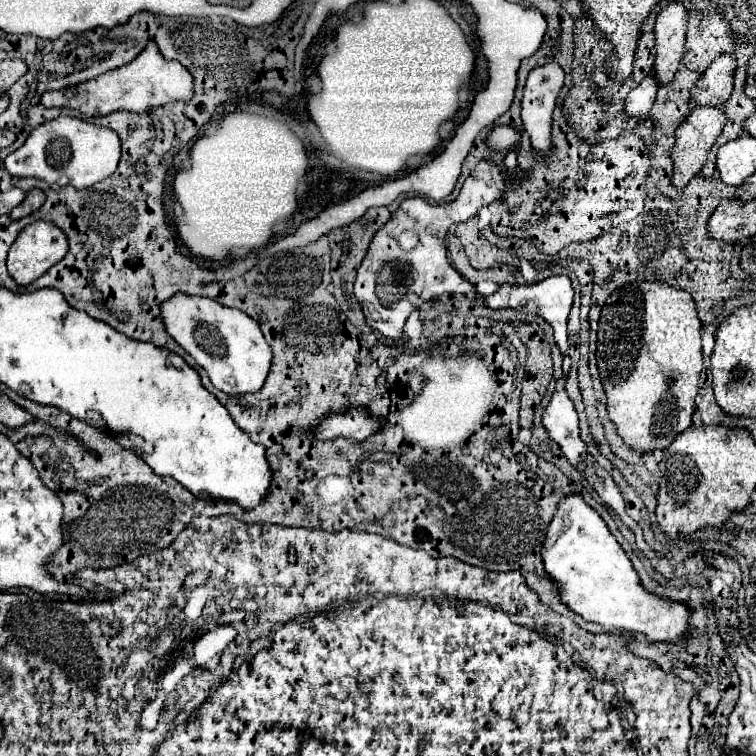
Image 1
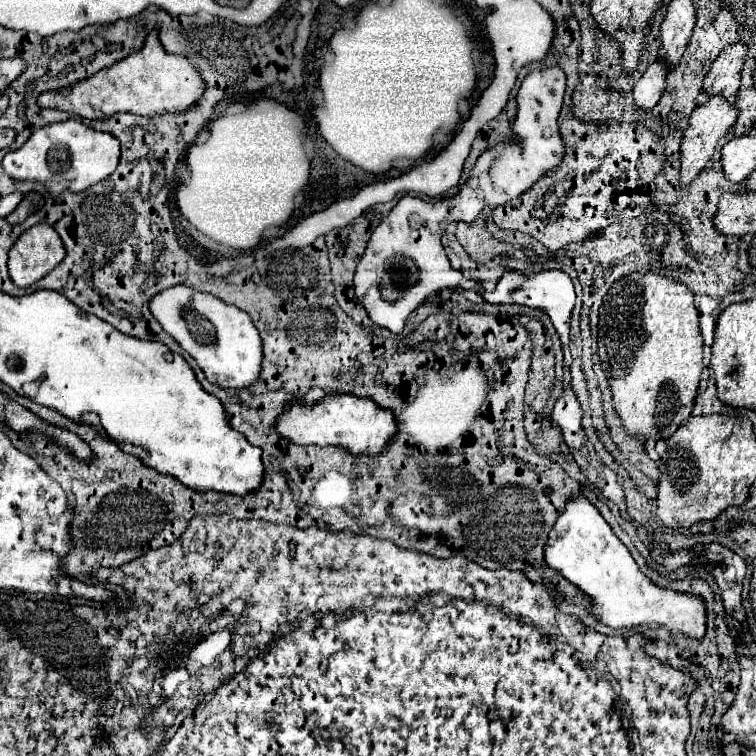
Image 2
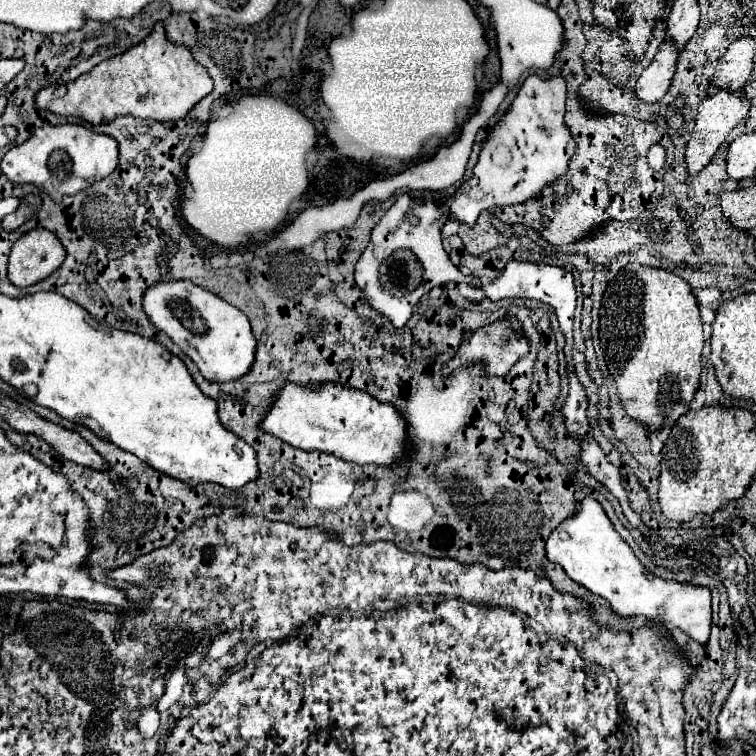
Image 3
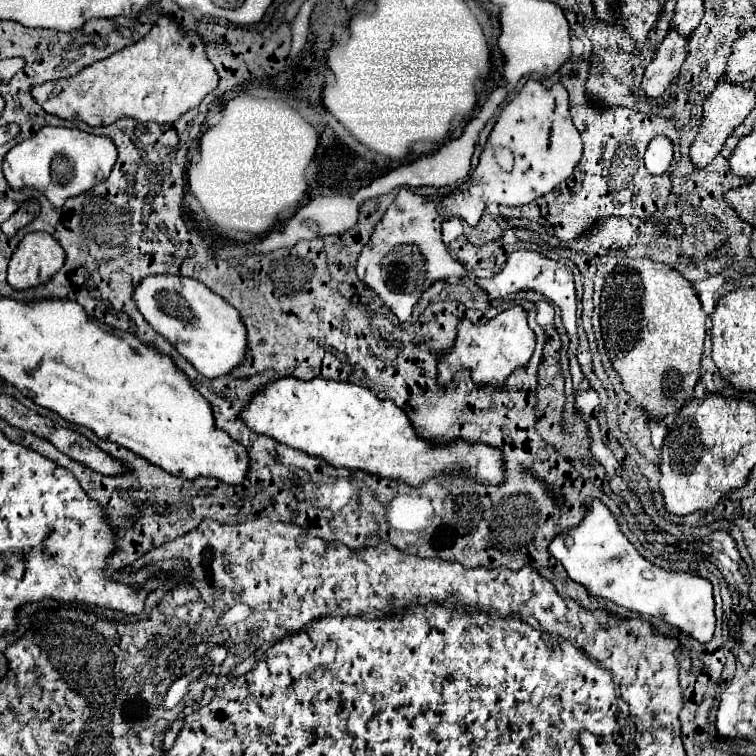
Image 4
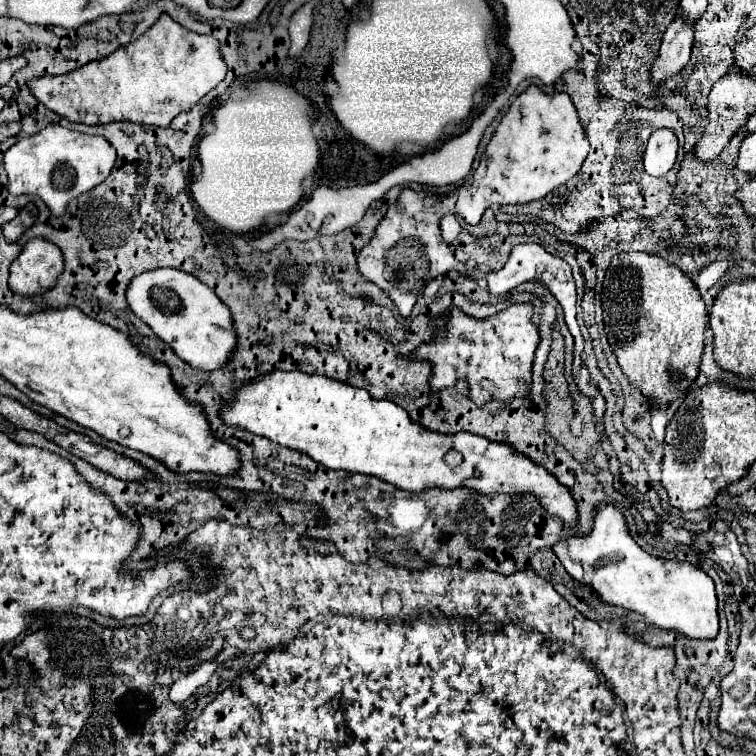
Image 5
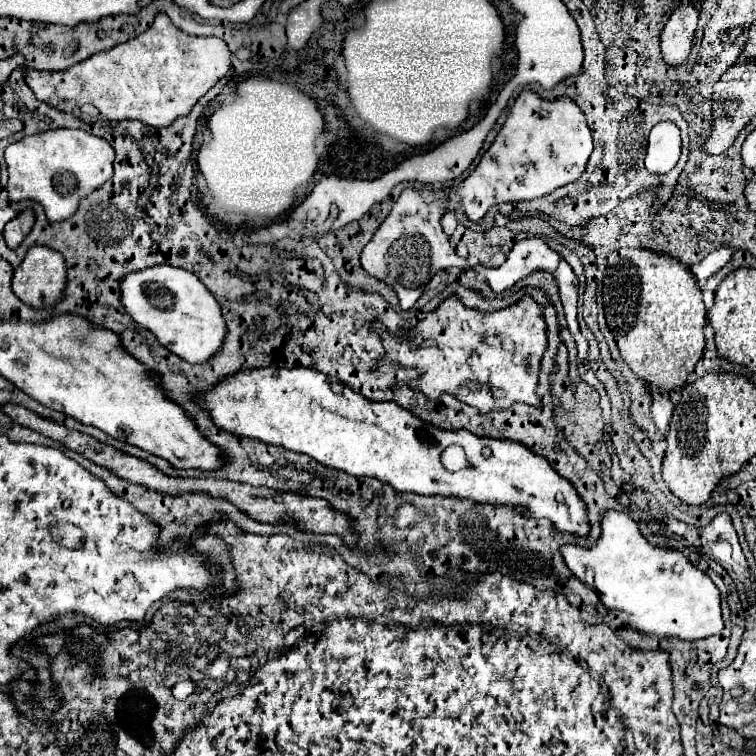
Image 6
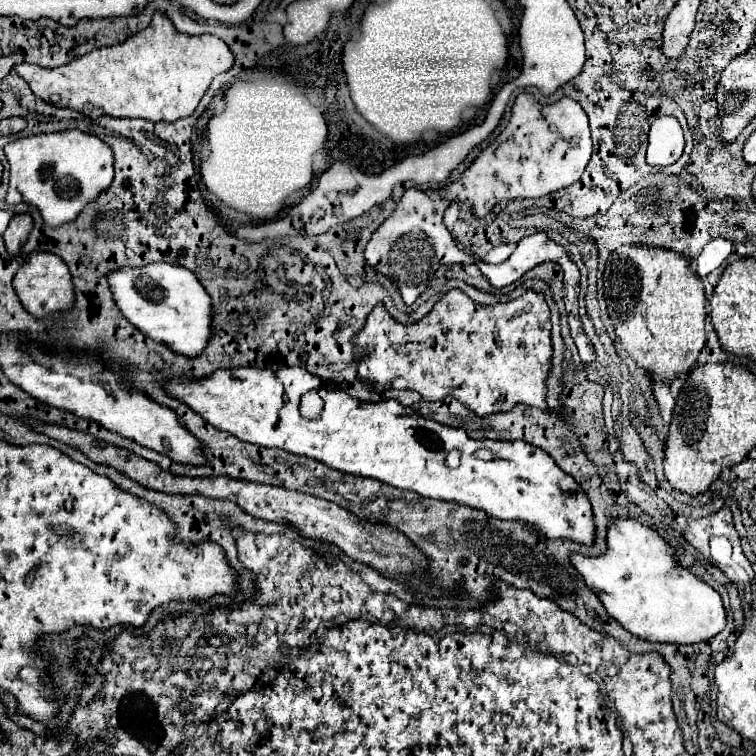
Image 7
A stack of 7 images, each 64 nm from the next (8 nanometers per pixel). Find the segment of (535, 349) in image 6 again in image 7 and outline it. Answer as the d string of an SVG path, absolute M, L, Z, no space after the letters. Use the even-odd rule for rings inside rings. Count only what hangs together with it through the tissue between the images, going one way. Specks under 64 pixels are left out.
M450 290L434 304L428 316L424 316L416 324L394 322L378 304L370 312L366 326L354 336L354 344L358 348L370 348L370 356L366 356L358 364L358 378L372 382L376 390L382 388L382 378L388 378L388 388L416 390L418 394L422 394L424 400L446 398L448 394L452 394L460 402L464 402L476 416L508 412L516 404L542 406L542 410L548 408L544 400L544 380L548 374L548 362L552 358L550 312L544 296L534 290L524 292L520 298L508 304L496 306L478 306L462 290Z

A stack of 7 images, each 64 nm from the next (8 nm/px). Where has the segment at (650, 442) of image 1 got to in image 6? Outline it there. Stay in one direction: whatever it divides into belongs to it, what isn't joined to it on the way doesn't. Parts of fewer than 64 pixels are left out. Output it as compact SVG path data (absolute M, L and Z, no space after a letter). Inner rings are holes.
M620 248L608 256L608 266L602 284L606 324L616 340L620 356L630 366L630 370L640 380L644 380L652 392L670 394L682 390L704 352L706 306L702 300L702 290L698 288L692 272L678 260L652 250Z

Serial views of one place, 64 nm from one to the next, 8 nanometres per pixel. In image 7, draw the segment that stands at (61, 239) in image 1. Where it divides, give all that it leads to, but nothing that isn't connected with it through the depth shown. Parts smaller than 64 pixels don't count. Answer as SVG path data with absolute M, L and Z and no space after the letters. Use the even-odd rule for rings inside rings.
M36 250L28 256L28 260L20 266L20 270L14 276L14 290L24 304L24 308L36 316L36 318L46 318L54 312L66 310L74 304L74 292L72 292L72 276L68 272L68 266L64 260L52 252L42 252Z

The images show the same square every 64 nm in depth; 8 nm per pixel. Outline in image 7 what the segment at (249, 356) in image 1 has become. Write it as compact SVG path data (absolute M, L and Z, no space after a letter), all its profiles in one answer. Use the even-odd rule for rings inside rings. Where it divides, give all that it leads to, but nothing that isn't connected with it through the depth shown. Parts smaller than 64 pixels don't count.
M166 262L140 268L122 268L108 274L114 300L122 314L148 338L166 344L172 352L196 358L212 338L212 300L200 280L184 266Z

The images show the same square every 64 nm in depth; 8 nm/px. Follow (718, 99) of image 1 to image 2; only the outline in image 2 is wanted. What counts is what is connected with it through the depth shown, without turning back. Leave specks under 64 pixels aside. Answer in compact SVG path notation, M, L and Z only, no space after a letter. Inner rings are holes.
M732 44L720 52L720 56L714 60L712 68L702 80L702 90L708 96L724 96L728 100L738 92L740 86L740 70L744 64L746 46L744 44Z

